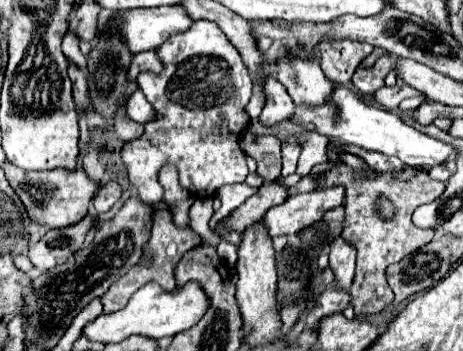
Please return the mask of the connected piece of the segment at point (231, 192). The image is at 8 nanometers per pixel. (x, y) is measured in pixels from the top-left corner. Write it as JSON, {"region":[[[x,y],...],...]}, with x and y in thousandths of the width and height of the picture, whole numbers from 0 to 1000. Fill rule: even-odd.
{"region":[[[508,521],[473,536],[467,547],[467,558],[477,573],[477,590],[462,604],[451,630],[454,655],[460,658],[473,630],[486,621],[544,556],[549,556],[549,536],[536,530],[531,521]]]}

